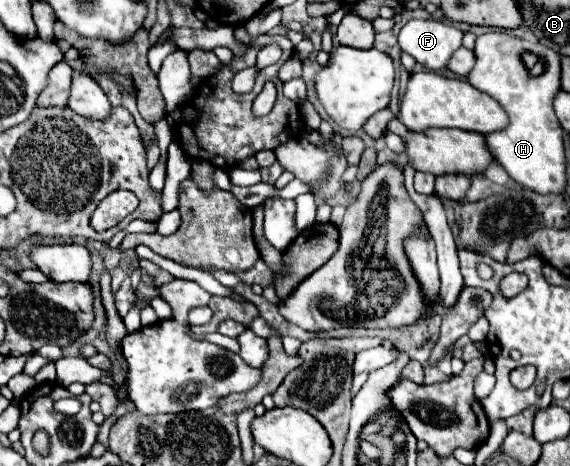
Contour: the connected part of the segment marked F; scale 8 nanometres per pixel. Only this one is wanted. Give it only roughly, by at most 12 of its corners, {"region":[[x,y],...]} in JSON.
{"region":[[410,20],[400,48],[426,70],[442,72],[462,32],[438,20]]}

